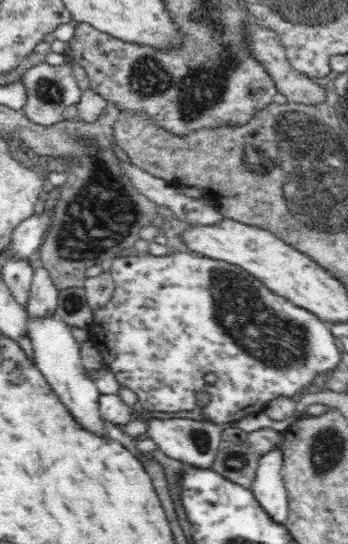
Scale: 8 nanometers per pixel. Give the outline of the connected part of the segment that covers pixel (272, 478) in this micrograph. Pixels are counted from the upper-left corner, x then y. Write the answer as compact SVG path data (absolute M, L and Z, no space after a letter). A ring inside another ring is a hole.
M280 449L261 455L250 489L266 513L274 521L285 524L289 506L287 490L282 480L282 466L283 454Z

